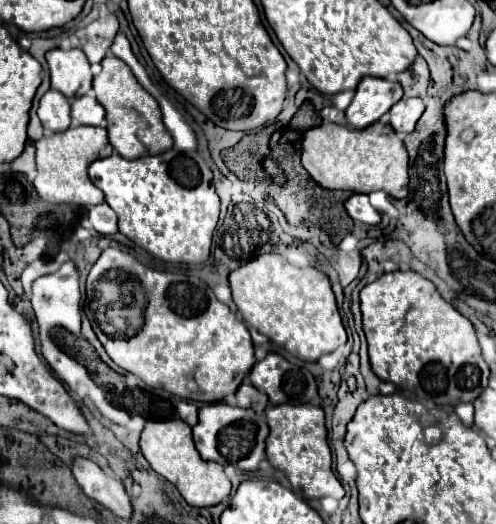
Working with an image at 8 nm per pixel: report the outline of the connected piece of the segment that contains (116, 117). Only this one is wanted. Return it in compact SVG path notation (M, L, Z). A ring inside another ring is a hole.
M107 55L101 61L101 73L93 79L93 93L95 99L105 109L107 119L107 133L111 145L127 159L139 159L145 155L157 155L173 147L169 131L161 121L161 111L157 101L141 89L137 79L133 77L131 69L117 57Z

